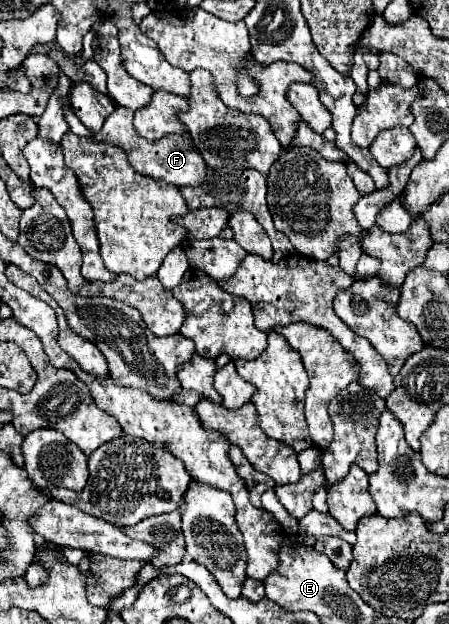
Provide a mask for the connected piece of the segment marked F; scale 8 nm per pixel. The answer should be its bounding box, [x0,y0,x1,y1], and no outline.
[89,107,205,187]

